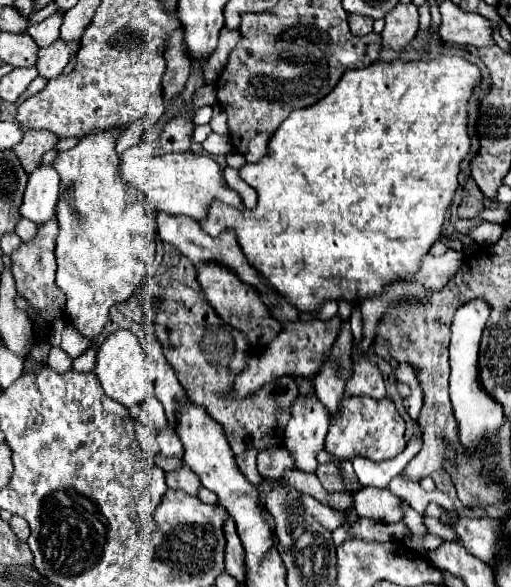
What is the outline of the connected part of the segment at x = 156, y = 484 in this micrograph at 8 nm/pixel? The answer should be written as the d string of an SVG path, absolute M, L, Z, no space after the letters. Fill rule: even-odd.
M159 466L151 468L151 484L149 484L149 498L153 502L153 506L157 506L161 502L161 496L165 494L167 486L165 486L165 478L163 478L163 470Z

